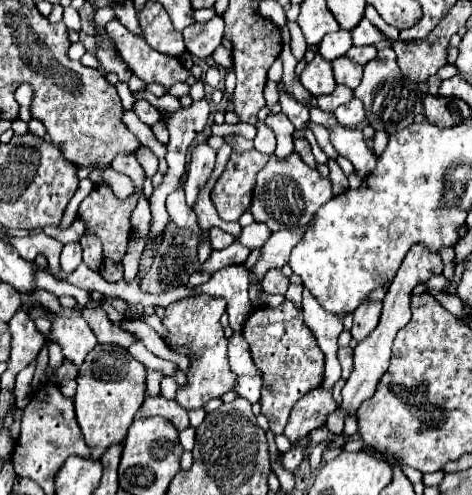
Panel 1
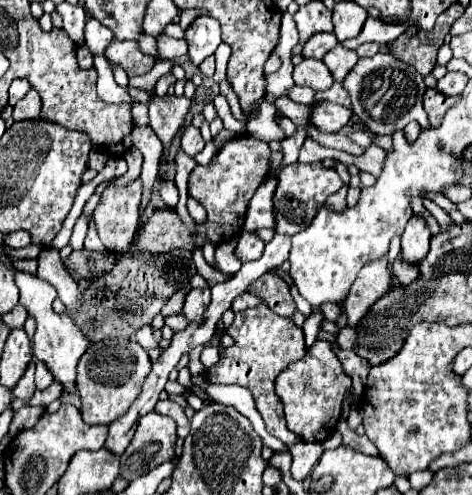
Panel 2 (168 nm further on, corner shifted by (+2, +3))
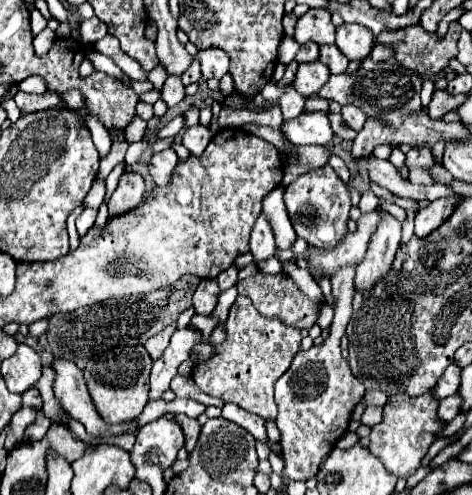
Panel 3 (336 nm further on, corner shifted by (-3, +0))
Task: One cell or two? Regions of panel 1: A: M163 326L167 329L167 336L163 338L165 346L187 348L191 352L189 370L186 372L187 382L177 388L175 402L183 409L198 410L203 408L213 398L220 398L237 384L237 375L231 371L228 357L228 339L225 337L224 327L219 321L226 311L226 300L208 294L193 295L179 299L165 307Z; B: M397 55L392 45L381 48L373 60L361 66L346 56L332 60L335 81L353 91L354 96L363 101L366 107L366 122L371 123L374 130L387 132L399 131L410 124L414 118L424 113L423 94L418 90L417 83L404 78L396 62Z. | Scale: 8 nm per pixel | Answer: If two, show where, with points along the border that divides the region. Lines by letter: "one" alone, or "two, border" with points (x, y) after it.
A: one
B: two, border (364, 66), (362, 77), (353, 91)

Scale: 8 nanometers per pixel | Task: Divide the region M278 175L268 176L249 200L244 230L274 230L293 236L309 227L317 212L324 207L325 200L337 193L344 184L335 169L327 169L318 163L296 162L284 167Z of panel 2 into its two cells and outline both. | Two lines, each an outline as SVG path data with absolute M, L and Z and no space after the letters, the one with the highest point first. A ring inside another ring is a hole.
M318 163L287 165L278 174L278 185L274 194L274 214L276 215L276 233L293 236L313 222L317 212L324 207L325 200L343 187L343 181L337 171Z
M268 176L266 181L257 188L253 198L249 200L244 230L276 230L274 214L274 194L278 185L278 177Z

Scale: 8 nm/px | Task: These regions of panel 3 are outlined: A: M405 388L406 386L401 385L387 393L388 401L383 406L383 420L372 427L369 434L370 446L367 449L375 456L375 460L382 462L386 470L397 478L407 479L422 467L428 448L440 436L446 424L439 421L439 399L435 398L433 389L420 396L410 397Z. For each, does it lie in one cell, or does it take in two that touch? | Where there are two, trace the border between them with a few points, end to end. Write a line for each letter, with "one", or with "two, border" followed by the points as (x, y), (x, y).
A: one

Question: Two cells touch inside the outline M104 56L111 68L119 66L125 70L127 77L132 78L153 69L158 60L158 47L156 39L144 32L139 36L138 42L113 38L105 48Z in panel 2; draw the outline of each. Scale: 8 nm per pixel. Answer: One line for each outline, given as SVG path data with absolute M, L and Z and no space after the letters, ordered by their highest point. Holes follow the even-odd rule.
M145 32L142 33L142 35L139 36L138 47L140 51L145 53L145 55L153 56L158 60L158 47L156 45L155 38L150 35L146 35Z
M115 38L105 48L104 56L111 68L121 67L130 78L148 73L156 62L153 56L145 55L140 51L138 42Z

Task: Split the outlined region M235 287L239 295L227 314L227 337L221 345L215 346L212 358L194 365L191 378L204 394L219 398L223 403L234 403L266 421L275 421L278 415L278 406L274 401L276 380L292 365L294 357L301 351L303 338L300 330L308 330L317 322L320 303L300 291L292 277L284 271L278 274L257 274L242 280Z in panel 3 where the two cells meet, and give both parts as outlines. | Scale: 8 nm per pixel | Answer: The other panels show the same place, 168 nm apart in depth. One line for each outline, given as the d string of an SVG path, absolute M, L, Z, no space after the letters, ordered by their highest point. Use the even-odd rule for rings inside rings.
M257 274L242 280L235 285L240 296L248 298L260 314L282 320L298 330L308 330L315 324L319 316L319 301L310 299L307 294L300 291L289 274Z
M240 295L230 307L225 322L225 341L215 346L212 358L194 365L191 378L204 394L219 398L223 403L234 403L266 421L275 421L278 415L274 401L275 383L301 351L300 330L278 318L260 314L252 301Z

